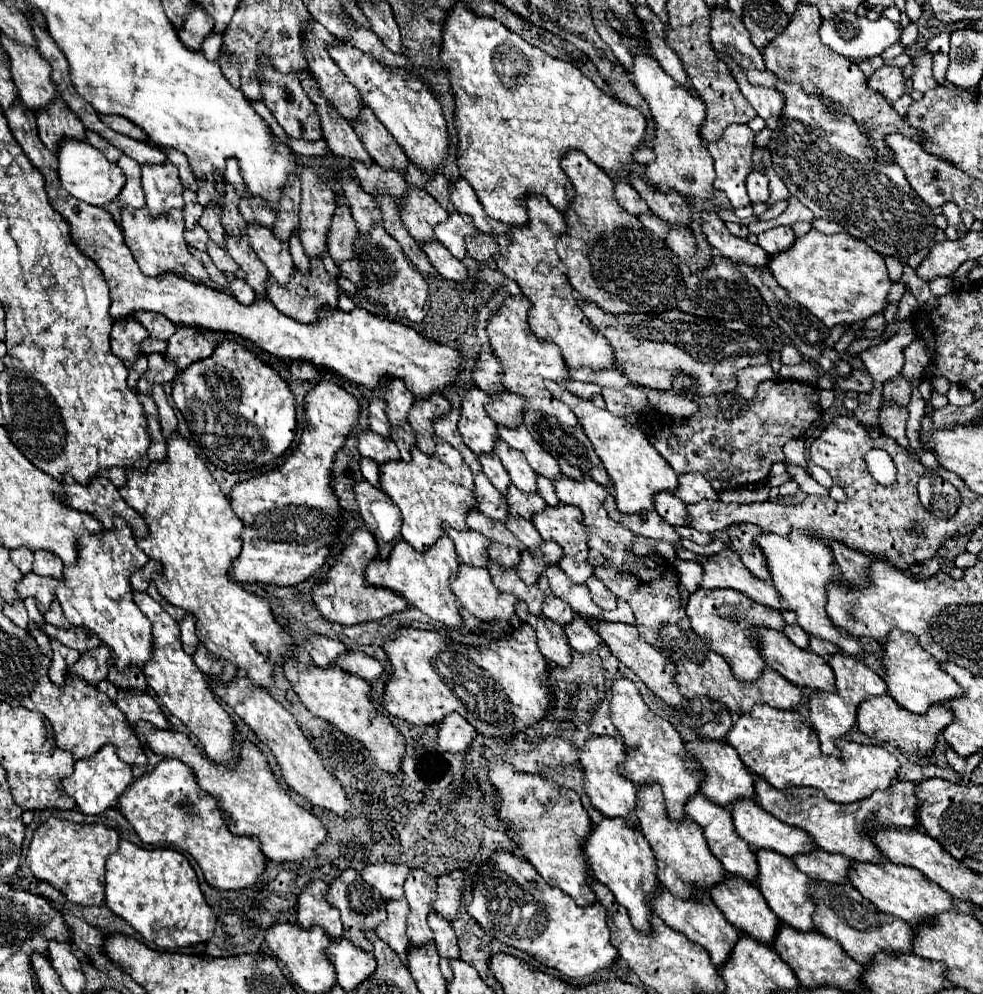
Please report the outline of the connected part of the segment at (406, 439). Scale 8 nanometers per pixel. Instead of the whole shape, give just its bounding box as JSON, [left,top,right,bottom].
[391,425,417,463]

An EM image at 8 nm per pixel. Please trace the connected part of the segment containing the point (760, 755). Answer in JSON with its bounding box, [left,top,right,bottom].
[725,705,899,803]

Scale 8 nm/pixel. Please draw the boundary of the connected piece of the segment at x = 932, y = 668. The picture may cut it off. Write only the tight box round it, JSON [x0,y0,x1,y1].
[881,629,965,713]

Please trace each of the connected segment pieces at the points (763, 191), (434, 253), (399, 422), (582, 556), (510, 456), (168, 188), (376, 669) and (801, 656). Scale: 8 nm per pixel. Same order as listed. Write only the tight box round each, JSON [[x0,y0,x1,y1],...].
[[747,169,769,203],[421,243,469,281],[387,379,413,427],[533,505,593,585],[495,441,537,493],[141,163,183,217],[337,651,385,683],[759,629,835,693]]

